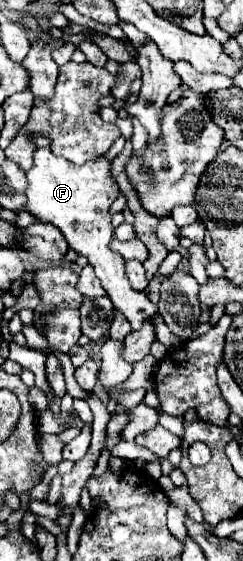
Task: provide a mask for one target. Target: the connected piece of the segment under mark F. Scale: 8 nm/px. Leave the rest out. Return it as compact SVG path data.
M38 148L34 152L34 166L26 172L26 180L28 188L24 190L24 194L28 202L24 210L30 212L38 222L54 224L66 238L68 246L78 256L88 258L114 308L118 308L128 318L132 328L138 330L146 318L158 312L158 308L146 298L146 294L140 294L130 288L128 278L124 274L126 260L109 248L114 228L111 224L112 215L108 214L108 210L120 194L118 184L110 172L110 162L90 160L84 166L76 166L60 156L54 156L50 148Z

